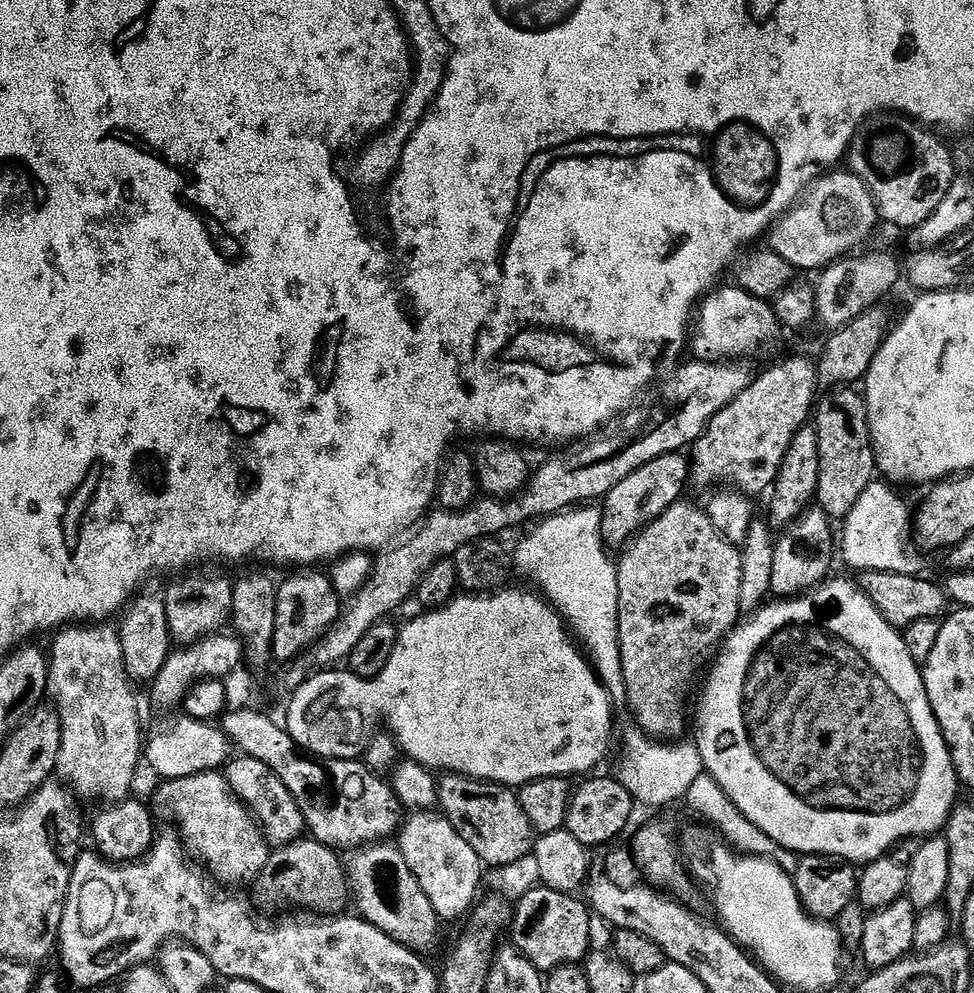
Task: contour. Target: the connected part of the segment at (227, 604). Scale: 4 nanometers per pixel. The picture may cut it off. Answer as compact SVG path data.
M202 568L192 573L168 592L165 591L167 622L173 641L181 647L197 643L203 638L221 631L226 620L232 616L232 578L218 568Z

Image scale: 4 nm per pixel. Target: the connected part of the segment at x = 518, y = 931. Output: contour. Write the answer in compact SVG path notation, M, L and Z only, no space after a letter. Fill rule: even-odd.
M535 886L521 896L515 905L510 921L511 943L541 973L548 974L553 968L564 965L579 965L590 951L593 943L593 917L589 905L583 899L580 901L576 898L575 895L559 892L558 889Z

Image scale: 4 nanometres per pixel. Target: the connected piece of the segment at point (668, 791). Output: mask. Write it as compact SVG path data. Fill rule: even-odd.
M638 727L629 728L624 736L624 742L627 748L632 750L632 754L630 760L616 773L619 783L630 791L637 803L664 806L685 799L695 779L705 773L701 752L695 743L686 743L686 740L661 742L651 738Z

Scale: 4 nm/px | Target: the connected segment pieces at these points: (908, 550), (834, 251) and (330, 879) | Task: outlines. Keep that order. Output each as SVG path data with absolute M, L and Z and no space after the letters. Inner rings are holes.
M873 480L866 490L859 495L858 502L844 517L842 524L844 530L840 533L840 554L843 554L845 562L854 570L870 570L871 573L894 574L903 576L921 575L924 564L923 553L919 547L912 543L912 510L908 508L903 498L898 496L888 485Z
M840 170L824 172L816 177L805 189L801 200L792 209L789 209L769 231L769 249L780 255L784 261L797 271L814 270L814 272L818 272L827 268L829 264L843 259L846 255L855 251L854 248L869 236L876 224L876 220L878 221L876 202L869 194L865 183L852 174L851 171L836 171ZM848 220L856 227L844 226L844 222Z
M301 838L281 849L287 868L276 874L270 864L263 868L256 884L256 894L264 902L286 900L298 906L297 909L316 916L341 915L347 909L347 900L348 903L350 900L349 881L343 859L333 847L323 841L308 839Z

